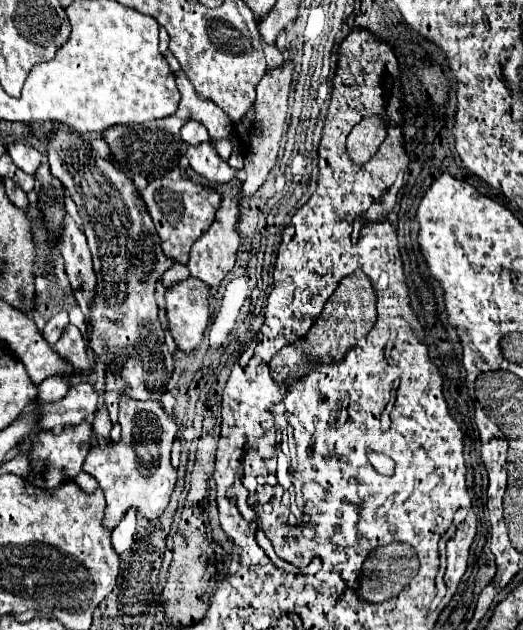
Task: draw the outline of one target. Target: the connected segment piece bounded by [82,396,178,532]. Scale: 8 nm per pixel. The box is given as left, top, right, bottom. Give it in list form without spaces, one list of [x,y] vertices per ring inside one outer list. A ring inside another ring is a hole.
[[[128,396],[120,398],[122,436],[108,446],[108,453],[100,447],[92,447],[84,460],[84,472],[96,478],[98,486],[106,494],[104,528],[112,532],[122,516],[134,508],[148,522],[162,516],[170,502],[170,494],[176,486],[176,470],[170,466],[170,448],[178,434],[178,426],[172,414],[166,414],[160,402],[136,402]]]

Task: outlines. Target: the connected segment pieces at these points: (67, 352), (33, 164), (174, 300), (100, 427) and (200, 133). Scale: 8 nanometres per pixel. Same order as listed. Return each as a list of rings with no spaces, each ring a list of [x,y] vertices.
[[[68,324],[62,332],[62,338],[54,344],[54,348],[56,348],[56,352],[60,352],[60,356],[64,356],[78,370],[90,372],[90,360],[86,354],[86,340],[76,326]]]
[[[14,140],[14,142],[8,142],[6,148],[8,148],[8,154],[10,154],[12,162],[14,162],[18,168],[22,168],[24,172],[34,174],[36,168],[40,166],[42,156],[40,156],[40,152],[38,152],[36,148],[32,148],[28,142],[24,142],[24,140]]]
[[[196,278],[180,282],[174,288],[166,290],[166,308],[170,322],[168,328],[174,336],[176,346],[184,352],[200,346],[204,330],[210,322],[208,290],[210,288]]]
[[[100,402],[100,408],[98,408],[96,414],[94,414],[94,432],[100,434],[100,436],[104,436],[104,438],[108,438],[108,436],[110,436],[110,428],[112,428],[112,422],[110,422],[110,418],[108,418],[108,410],[106,410],[106,406]]]
[[[186,122],[182,128],[182,140],[186,144],[202,144],[202,142],[210,142],[210,134],[208,130],[200,124],[200,122]]]

